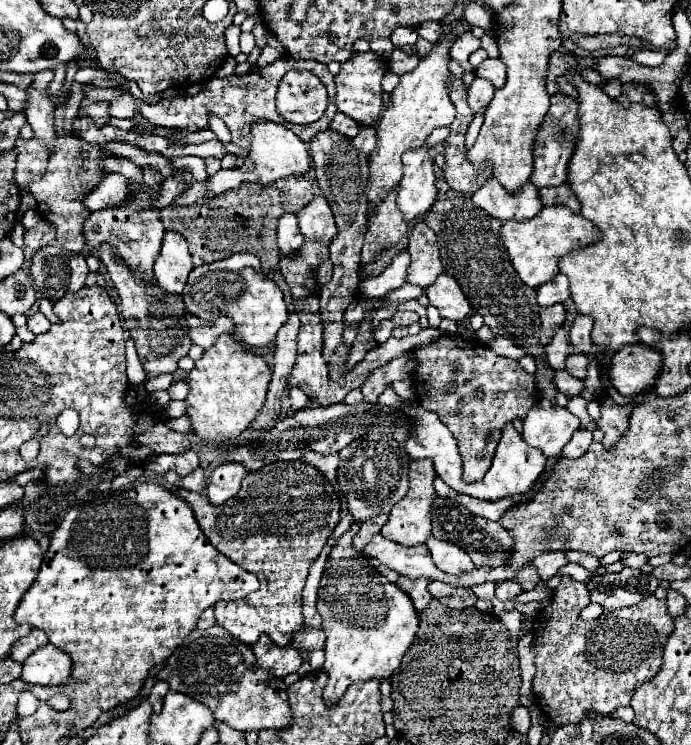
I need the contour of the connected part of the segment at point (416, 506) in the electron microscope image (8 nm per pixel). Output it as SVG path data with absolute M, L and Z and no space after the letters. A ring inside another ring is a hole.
M427 458L413 460L409 464L409 492L405 494L401 502L397 502L391 508L389 520L381 528L385 538L395 540L397 544L403 544L403 546L417 546L417 544L423 544L431 536L431 510L433 510L433 500L437 496L433 488L433 480L435 480L435 468L431 460Z

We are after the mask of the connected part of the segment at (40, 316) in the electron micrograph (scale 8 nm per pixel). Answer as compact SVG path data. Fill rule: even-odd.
M33 312L31 316L29 316L29 320L27 320L27 328L33 332L33 334L43 334L43 332L47 332L49 328L51 328L51 322L47 320L47 316L43 314L43 312Z

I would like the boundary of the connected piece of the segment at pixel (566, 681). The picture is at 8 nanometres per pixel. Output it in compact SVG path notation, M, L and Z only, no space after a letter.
M561 576L553 596L533 618L537 668L533 694L543 716L557 726L581 722L589 710L611 714L619 706L629 706L635 690L659 672L663 646L673 632L665 600L653 594L635 606L603 612L597 620L583 622L579 612L587 604L587 586L571 576Z

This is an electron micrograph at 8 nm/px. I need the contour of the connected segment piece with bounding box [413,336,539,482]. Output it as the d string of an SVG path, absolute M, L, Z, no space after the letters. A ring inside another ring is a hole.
M441 336L437 342L413 350L419 362L413 374L417 400L425 410L431 410L453 432L463 458L463 480L477 482L489 470L495 448L505 424L515 418L525 418L537 404L539 392L535 380L517 360L497 356L487 344Z

